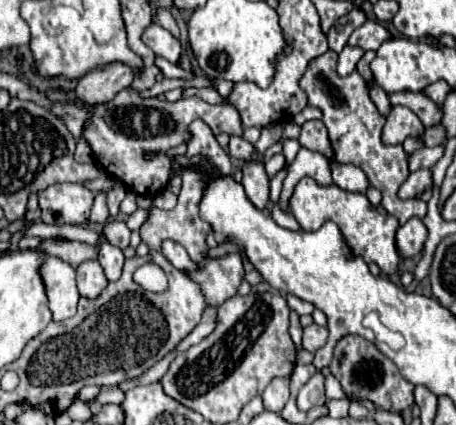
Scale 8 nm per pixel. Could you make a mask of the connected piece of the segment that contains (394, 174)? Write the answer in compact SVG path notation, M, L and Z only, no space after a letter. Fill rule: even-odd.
M326 52L318 58L314 58L308 64L306 74L300 80L300 86L308 94L308 104L316 106L324 112L322 122L330 132L330 142L334 150L334 158L338 164L354 164L364 170L368 176L370 186L378 188L382 192L382 206L388 214L396 216L400 224L404 224L408 218L418 216L424 218L426 204L418 204L416 198L412 200L400 200L396 196L400 184L408 178L408 154L402 146L388 146L382 142L382 126L384 118L378 114L374 102L368 96L368 84L362 76L346 76L340 78L336 74L336 52Z

